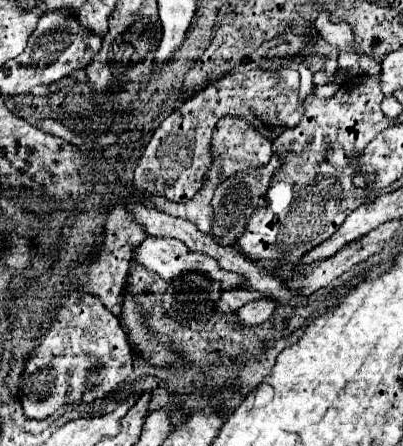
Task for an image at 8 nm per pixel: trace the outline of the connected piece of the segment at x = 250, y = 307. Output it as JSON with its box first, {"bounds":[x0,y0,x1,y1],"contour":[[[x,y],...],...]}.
{"bounds":[237,297,279,325],"contour":[[[261,297],[261,299],[255,299],[247,305],[243,305],[239,311],[237,311],[237,319],[243,323],[243,325],[261,325],[263,321],[267,321],[279,307],[279,301],[273,299],[273,297]]]}

